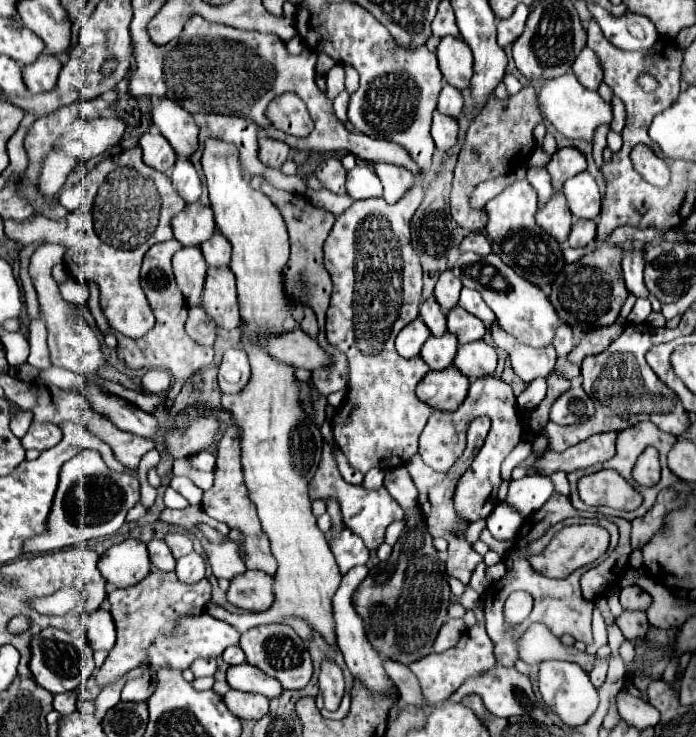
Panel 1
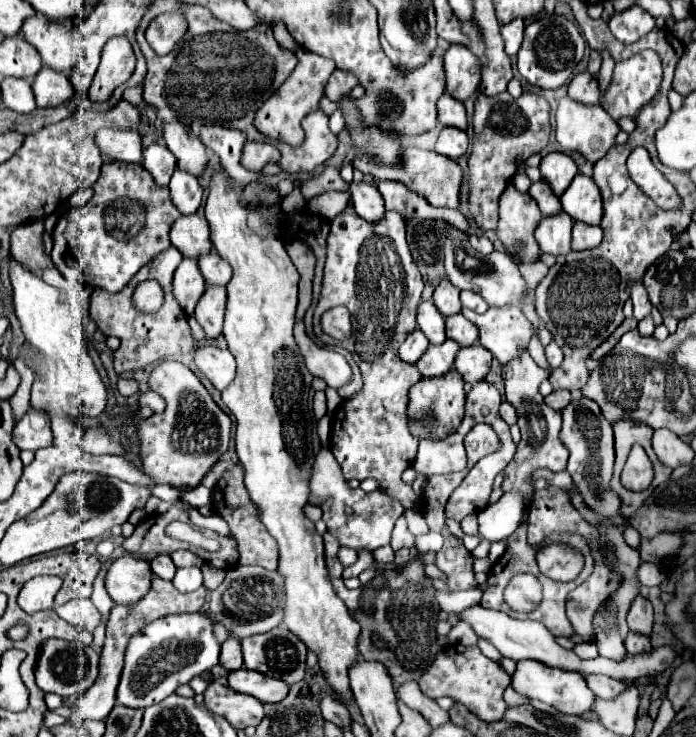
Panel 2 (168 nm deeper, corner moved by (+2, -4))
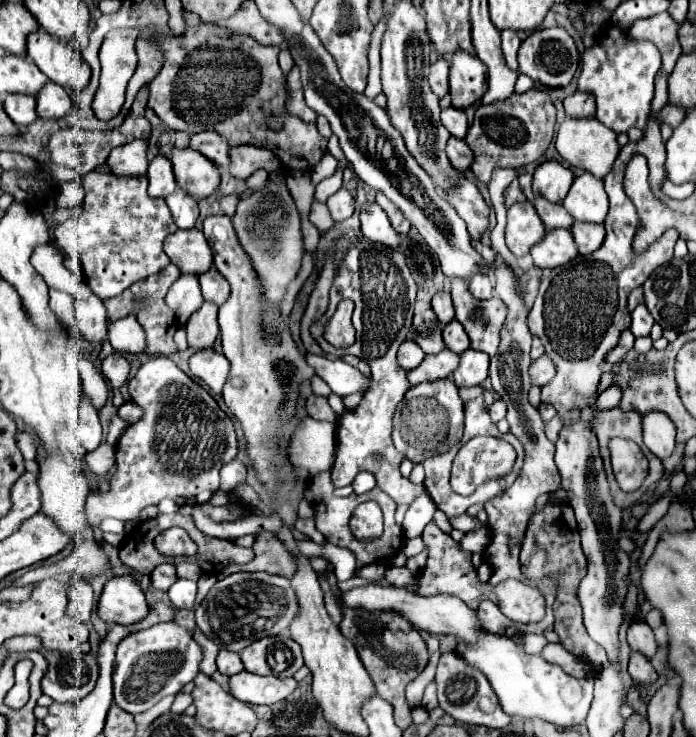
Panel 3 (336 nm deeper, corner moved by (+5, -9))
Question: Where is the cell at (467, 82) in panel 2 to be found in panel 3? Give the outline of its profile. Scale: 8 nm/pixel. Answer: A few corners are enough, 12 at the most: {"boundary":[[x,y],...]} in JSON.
{"boundary":[[450,57],[450,95],[466,109],[486,91],[486,67],[478,57]]}

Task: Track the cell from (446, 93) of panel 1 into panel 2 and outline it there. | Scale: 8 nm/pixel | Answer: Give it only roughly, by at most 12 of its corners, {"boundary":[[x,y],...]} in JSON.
{"boundary":[[451,94],[437,102],[439,124],[465,130],[465,106]]}

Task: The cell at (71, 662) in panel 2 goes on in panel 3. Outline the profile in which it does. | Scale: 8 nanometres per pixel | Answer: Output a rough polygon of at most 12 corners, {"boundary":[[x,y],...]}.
{"boundary":[[50,653],[42,691],[76,703],[96,687],[94,655]]}

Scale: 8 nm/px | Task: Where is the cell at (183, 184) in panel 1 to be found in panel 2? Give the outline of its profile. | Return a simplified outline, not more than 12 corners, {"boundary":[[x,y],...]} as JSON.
{"boundary":[[177,168],[169,182],[181,214],[195,214],[203,190],[193,174]]}

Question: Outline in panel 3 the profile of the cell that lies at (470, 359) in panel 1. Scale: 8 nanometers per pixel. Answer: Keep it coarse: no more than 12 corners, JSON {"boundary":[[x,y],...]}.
{"boundary":[[476,349],[460,355],[458,387],[480,385],[488,377],[488,355]]}

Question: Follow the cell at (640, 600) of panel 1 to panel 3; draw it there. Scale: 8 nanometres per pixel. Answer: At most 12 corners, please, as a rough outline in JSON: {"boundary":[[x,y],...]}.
{"boundary":[[644,621],[628,627],[628,645],[632,651],[652,659],[656,641]]}

